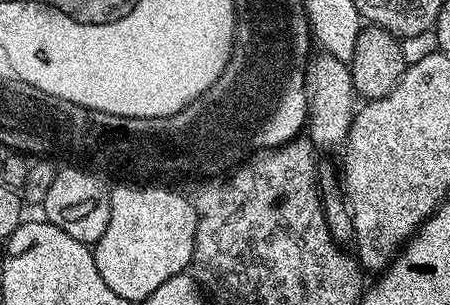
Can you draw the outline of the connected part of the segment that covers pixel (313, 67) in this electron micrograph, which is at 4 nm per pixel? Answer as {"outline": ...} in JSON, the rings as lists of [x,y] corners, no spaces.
{"outline":[[[316,52],[307,62],[305,91],[307,92],[306,136],[316,150],[335,148],[338,150],[346,142],[357,108],[357,94],[351,79],[350,64],[337,59],[329,52]]]}

